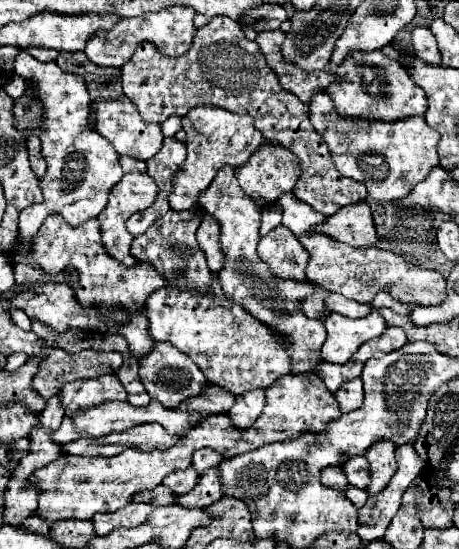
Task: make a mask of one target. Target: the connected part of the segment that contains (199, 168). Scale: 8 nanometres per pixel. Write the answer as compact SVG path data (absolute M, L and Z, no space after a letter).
M198 106L192 108L186 116L182 116L182 130L186 132L186 148L188 156L178 168L178 176L174 176L174 188L170 192L170 206L174 212L182 212L192 208L198 202L198 196L210 186L214 180L218 168L230 164L230 166L242 166L248 162L248 158L258 150L258 146L264 142L262 134L254 128L254 120L246 114L234 114L218 106Z

